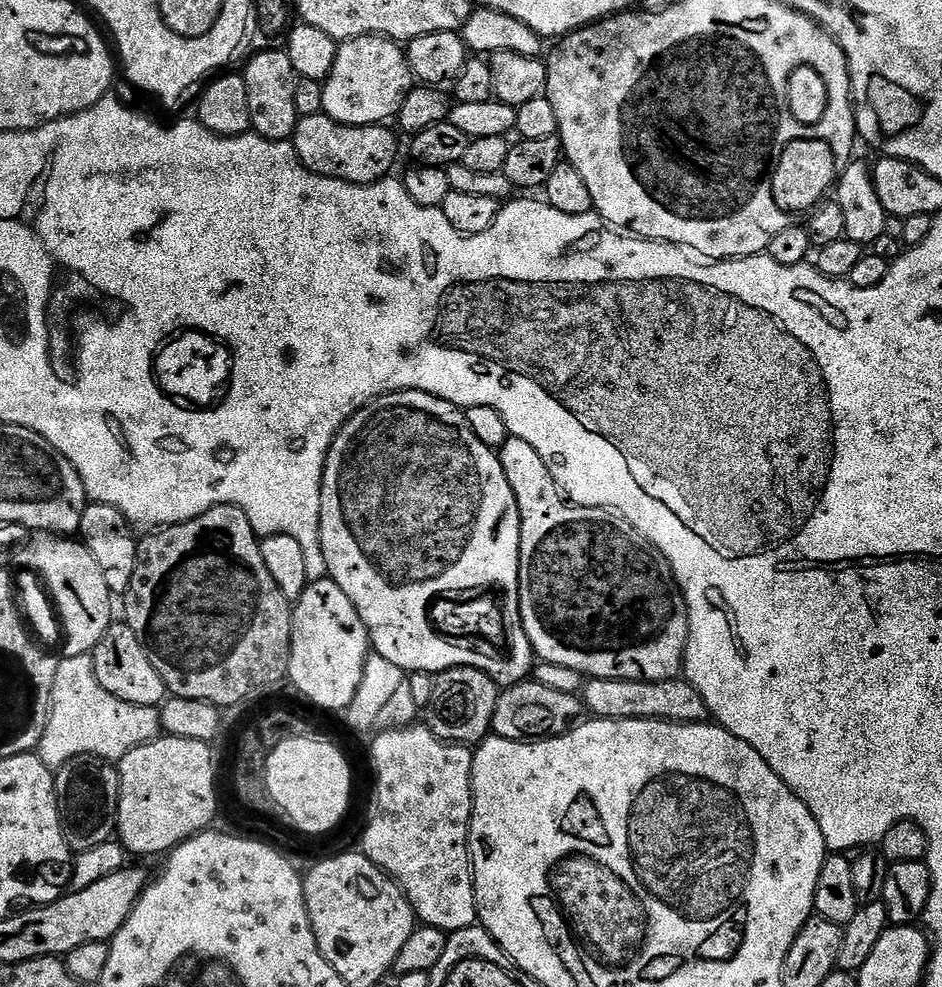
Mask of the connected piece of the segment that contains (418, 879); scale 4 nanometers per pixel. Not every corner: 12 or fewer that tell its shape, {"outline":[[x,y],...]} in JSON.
{"outline":[[371,737],[362,854],[421,925],[478,920],[473,749]]}

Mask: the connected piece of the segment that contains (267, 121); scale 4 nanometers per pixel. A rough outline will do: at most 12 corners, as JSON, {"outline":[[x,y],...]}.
{"outline":[[287,51],[242,69],[252,132],[291,141],[301,117]]}

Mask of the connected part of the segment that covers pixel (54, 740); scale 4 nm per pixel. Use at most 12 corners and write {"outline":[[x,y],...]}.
{"outline":[[64,656],[38,755],[119,762],[157,739],[156,708],[102,690]]}

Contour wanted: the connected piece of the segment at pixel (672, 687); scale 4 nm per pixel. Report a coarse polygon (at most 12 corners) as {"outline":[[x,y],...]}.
{"outline":[[590,678],[582,708],[597,720],[710,716],[684,678]]}

